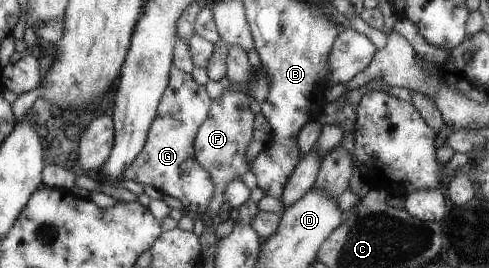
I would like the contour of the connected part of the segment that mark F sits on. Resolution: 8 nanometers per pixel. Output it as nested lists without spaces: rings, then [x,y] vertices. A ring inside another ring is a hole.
[[[224,88],[218,98],[211,99],[208,115],[196,130],[193,139],[196,161],[208,171],[213,183],[212,195],[204,213],[204,220],[207,222],[218,215],[226,185],[233,179],[241,179],[241,175],[250,170],[251,161],[247,162],[244,153],[252,137],[252,127],[254,127],[254,114],[248,106],[248,97],[242,90]]]

